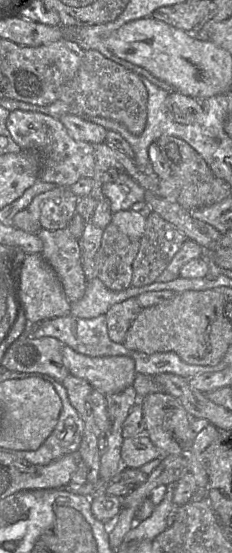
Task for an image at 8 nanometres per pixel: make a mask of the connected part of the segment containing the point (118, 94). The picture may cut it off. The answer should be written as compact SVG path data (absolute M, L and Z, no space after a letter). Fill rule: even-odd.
M97 50L85 51L78 71L75 76L62 87L58 100L75 107L77 110L81 110L86 116L97 116L116 121L137 136L141 135L146 127L148 91L142 82L141 76L108 59Z

